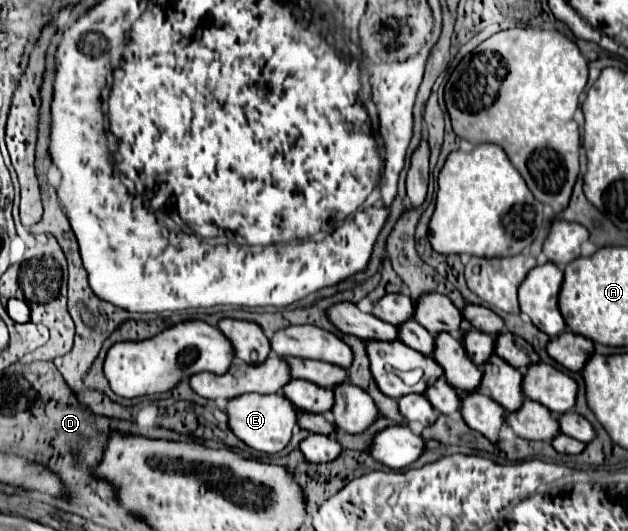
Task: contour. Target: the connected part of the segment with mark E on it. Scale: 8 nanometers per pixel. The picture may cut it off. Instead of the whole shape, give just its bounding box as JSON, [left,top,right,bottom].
[225,395,297,453]

